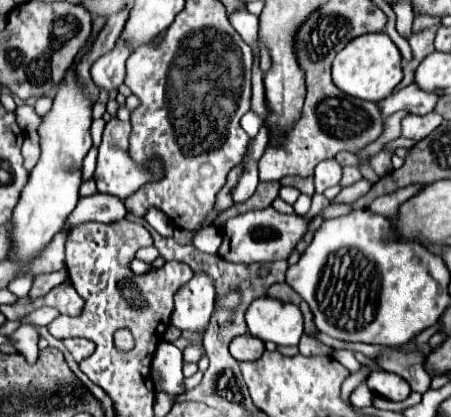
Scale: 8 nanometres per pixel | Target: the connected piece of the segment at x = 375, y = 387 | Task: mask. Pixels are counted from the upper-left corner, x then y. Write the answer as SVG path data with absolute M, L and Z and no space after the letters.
M373 370L367 376L367 386L387 400L405 400L411 392L409 384L401 376L385 370Z

